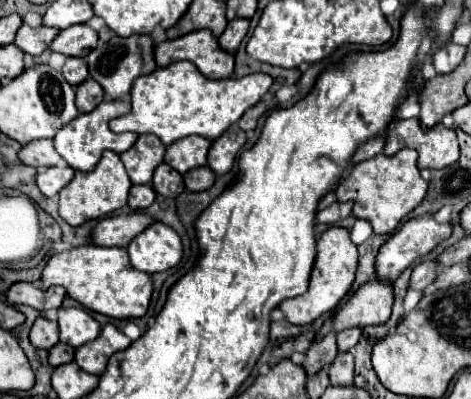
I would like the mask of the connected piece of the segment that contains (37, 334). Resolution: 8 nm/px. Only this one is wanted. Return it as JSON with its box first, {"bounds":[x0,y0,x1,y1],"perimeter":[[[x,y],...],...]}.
{"bounds":[29,317,59,349],"perimeter":[[[37,317],[37,321],[31,327],[29,339],[37,349],[51,349],[53,345],[59,343],[57,321],[49,321],[45,317]]]}

